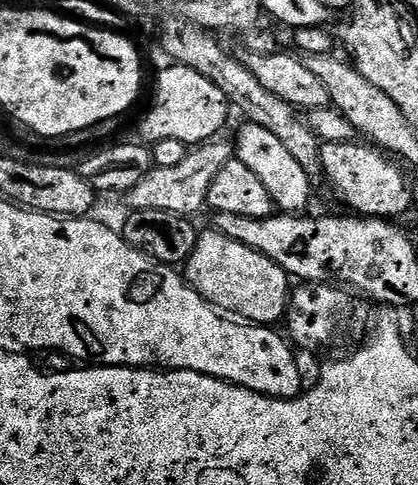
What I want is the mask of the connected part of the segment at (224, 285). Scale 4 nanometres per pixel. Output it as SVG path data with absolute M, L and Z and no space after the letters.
M217 230L210 231L200 231L197 246L185 265L185 279L191 289L224 313L234 314L240 321L278 325L278 320L280 323L287 315L289 293L293 288L286 270L265 254L254 252L249 246Z

